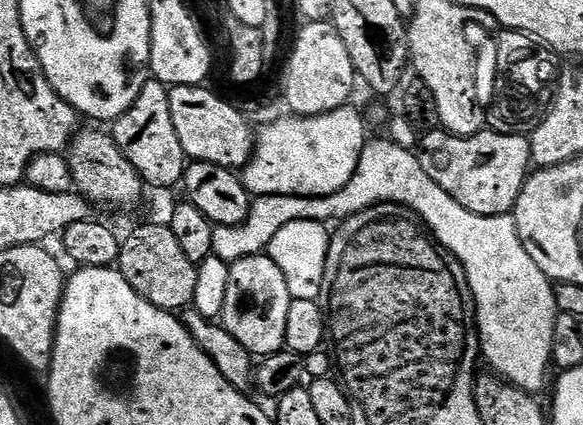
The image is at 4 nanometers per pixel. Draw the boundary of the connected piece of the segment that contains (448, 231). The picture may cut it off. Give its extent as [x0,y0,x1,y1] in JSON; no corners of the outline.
[211,139,558,394]

